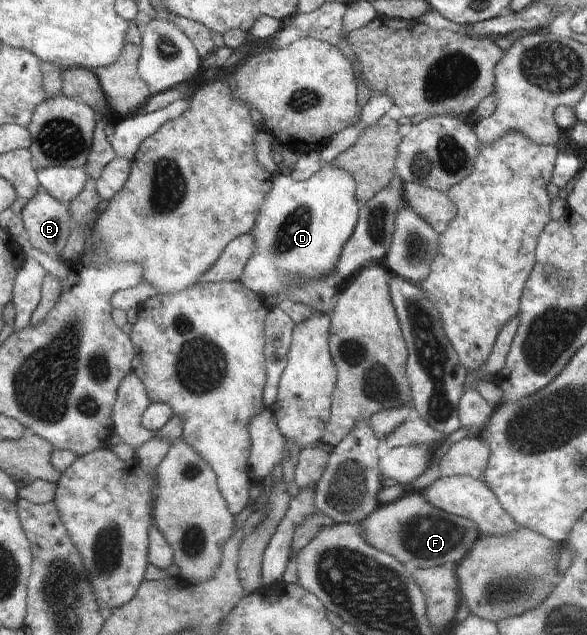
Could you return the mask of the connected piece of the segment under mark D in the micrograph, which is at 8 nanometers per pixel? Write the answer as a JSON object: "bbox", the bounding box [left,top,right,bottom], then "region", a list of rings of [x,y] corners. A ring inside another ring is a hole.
{"bbox":[239,162,359,299],"region":[[[332,162],[322,164],[321,169],[307,181],[296,182],[290,176],[276,175],[273,187],[257,214],[256,223],[250,231],[254,239],[252,257],[246,261],[239,281],[253,293],[267,299],[267,295],[288,291],[292,283],[300,279],[330,279],[340,261],[342,249],[354,232],[359,218],[356,200],[356,183],[343,169]]]}

